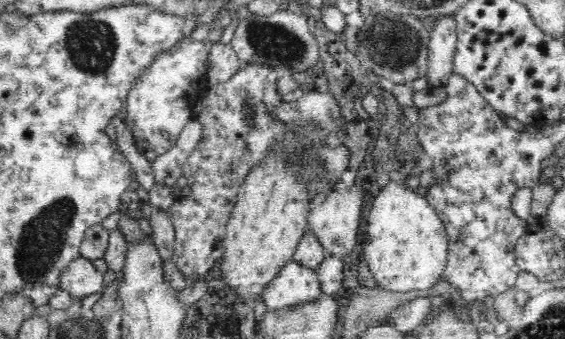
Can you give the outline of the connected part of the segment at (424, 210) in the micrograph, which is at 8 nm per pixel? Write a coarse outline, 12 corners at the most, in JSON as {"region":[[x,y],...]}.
{"region":[[380,187],[361,256],[380,287],[430,289],[450,238],[426,195]]}

